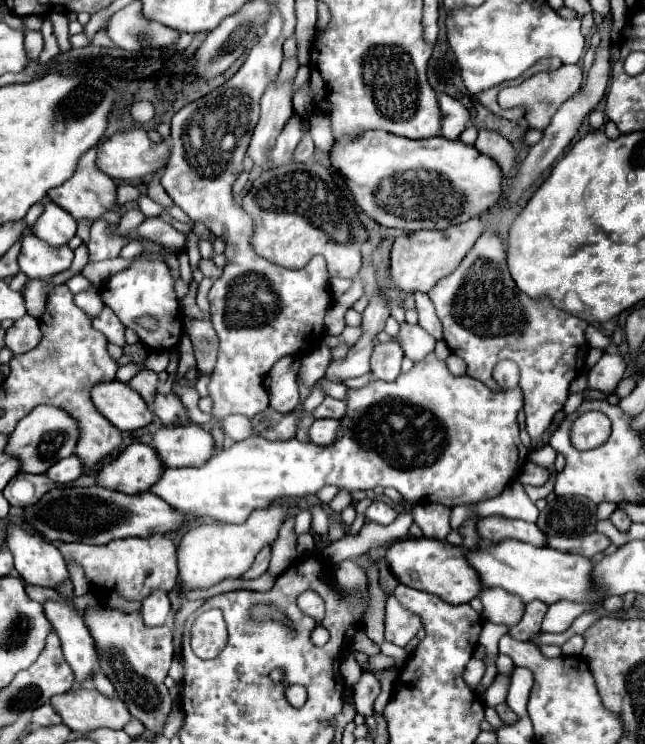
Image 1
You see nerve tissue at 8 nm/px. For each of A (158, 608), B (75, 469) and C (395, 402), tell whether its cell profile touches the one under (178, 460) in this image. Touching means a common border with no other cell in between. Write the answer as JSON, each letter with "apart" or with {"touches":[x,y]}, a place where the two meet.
{"A":"apart","B":"apart","C":{"touches":[191,466]}}

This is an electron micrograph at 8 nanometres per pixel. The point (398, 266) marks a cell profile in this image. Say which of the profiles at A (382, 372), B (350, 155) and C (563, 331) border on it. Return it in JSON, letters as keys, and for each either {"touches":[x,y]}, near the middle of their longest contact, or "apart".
{"A":"apart","B":{"touches":[441,229]},"C":{"touches":[458,264]}}

